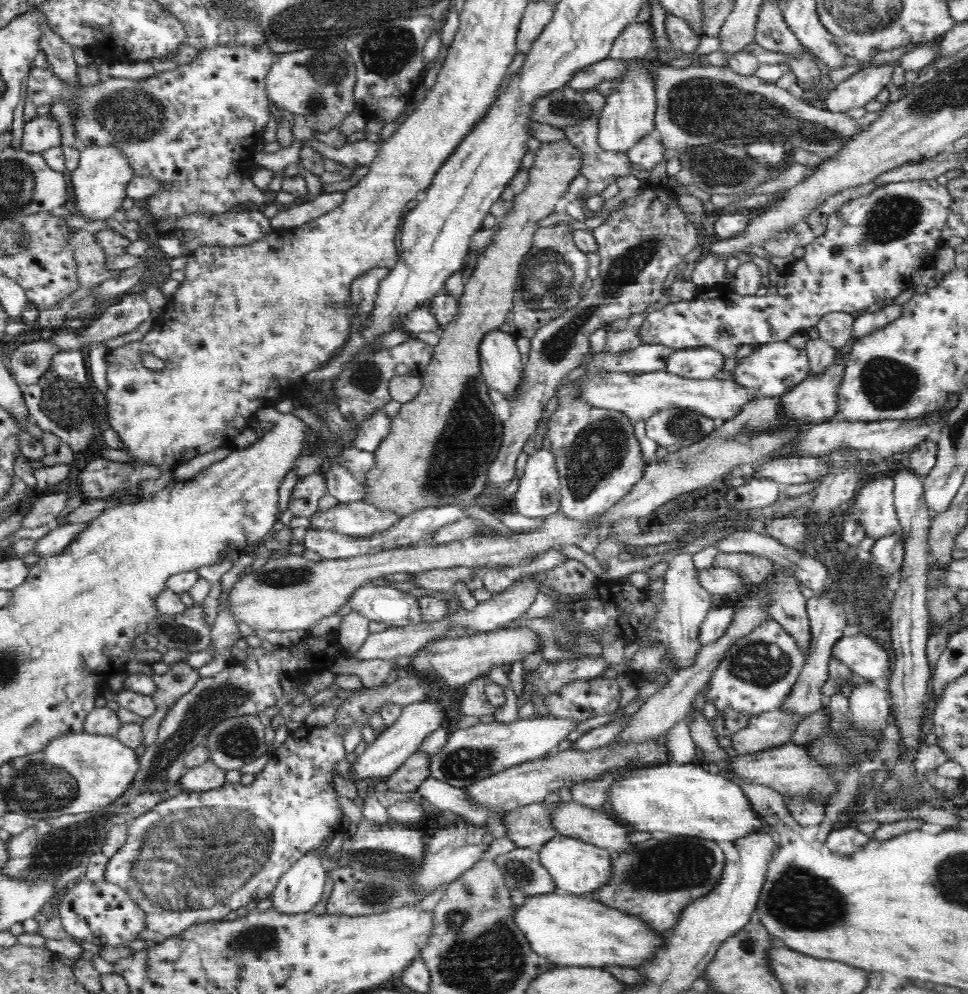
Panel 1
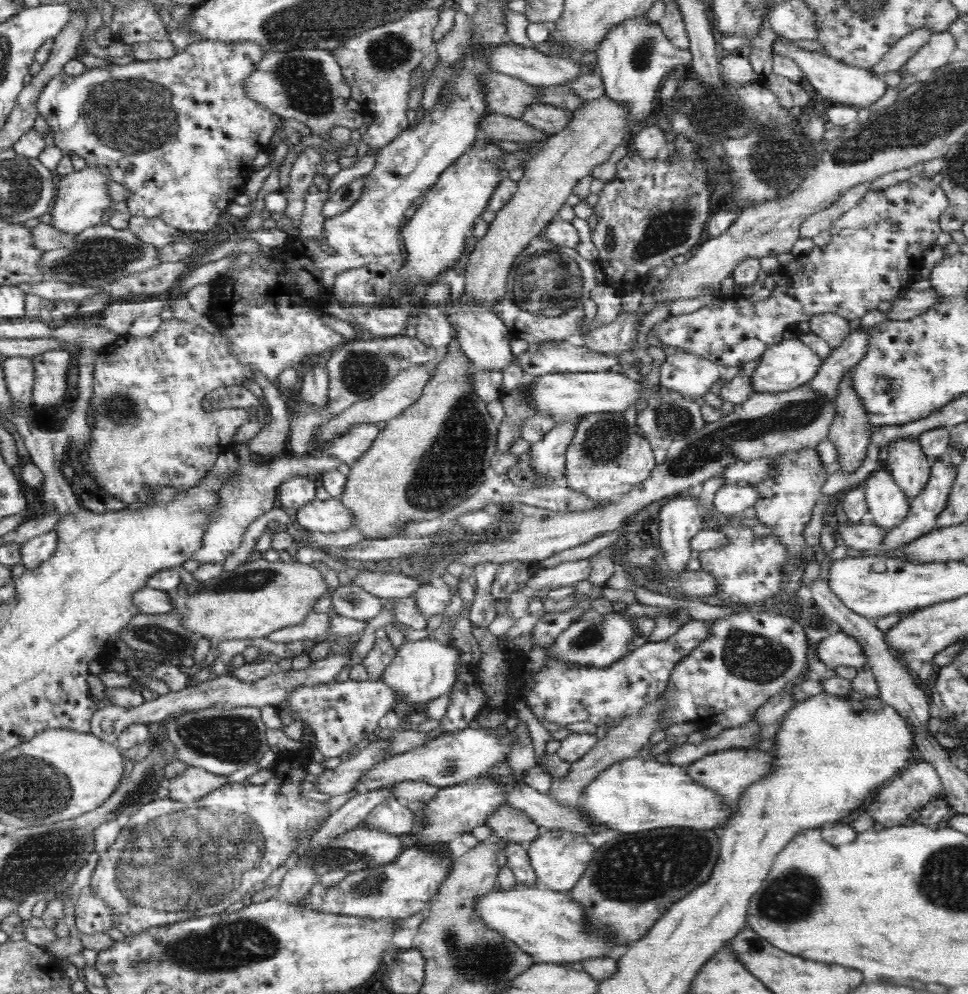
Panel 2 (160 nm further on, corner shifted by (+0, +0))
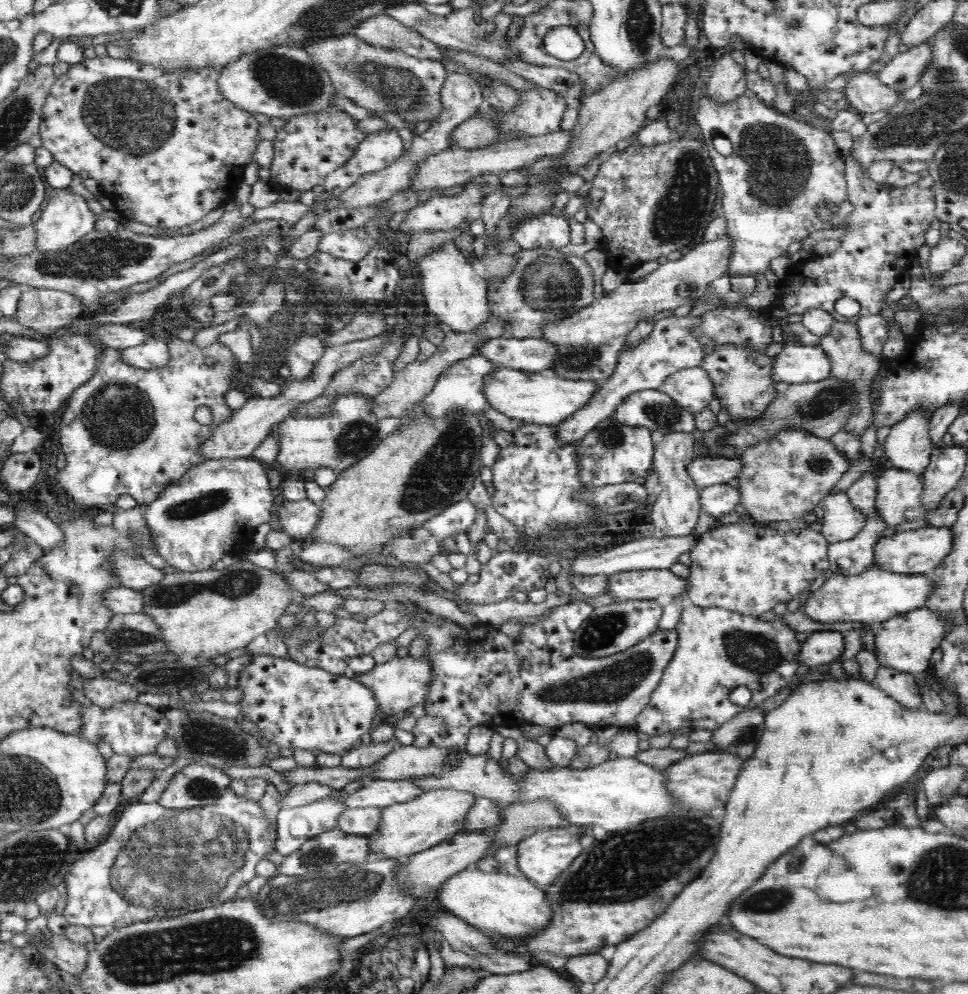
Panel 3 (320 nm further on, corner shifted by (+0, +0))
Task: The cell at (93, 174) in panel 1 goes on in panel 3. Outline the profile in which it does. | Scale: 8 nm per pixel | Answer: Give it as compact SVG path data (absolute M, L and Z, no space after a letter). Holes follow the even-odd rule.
M68 187L66 190L57 190L42 212L40 219L34 222L34 250L60 250L78 242L83 236L94 231L94 222L98 218L88 208L87 200L74 194Z

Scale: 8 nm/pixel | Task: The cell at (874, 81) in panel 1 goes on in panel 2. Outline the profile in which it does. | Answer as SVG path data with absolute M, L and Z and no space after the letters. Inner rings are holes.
M920 26L912 32L904 35L892 48L882 57L882 60L873 66L871 70L877 73L877 75L882 78L888 70L900 70L902 64L916 54L918 48L924 46L929 38L936 32L926 28L925 26Z

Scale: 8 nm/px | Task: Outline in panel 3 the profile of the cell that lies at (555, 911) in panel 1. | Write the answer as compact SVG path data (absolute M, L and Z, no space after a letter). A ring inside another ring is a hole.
M472 865L450 876L440 887L436 892L436 898L446 911L489 934L501 934L501 936L508 938L532 936L534 932L540 932L548 924L548 918L550 918L550 905L546 901L544 891L538 890L534 883L526 877L522 875L520 877L512 876L504 871L499 872L498 868L497 871L484 872L476 865Z

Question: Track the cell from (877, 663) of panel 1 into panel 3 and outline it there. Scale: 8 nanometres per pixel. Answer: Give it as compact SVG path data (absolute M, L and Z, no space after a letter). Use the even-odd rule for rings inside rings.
M835 630L815 631L807 640L801 642L800 653L798 653L798 666L818 666L819 664L829 664L834 658L840 658L844 652L843 634Z

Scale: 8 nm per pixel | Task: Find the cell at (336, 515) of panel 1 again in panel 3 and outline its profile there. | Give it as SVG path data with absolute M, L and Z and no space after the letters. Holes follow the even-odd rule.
M285 498L279 499L272 507L270 512L275 515L280 529L288 533L294 540L305 538L310 534L310 530L316 526L316 522L320 520L319 504L308 500L307 498L298 502L292 502Z

